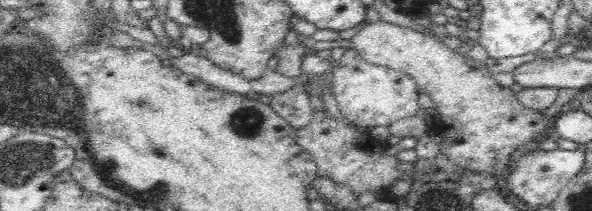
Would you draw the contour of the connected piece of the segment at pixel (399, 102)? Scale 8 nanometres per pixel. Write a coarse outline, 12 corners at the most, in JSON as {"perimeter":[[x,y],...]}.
{"perimeter":[[348,48],[333,71],[340,113],[362,128],[418,113],[402,71]]}

